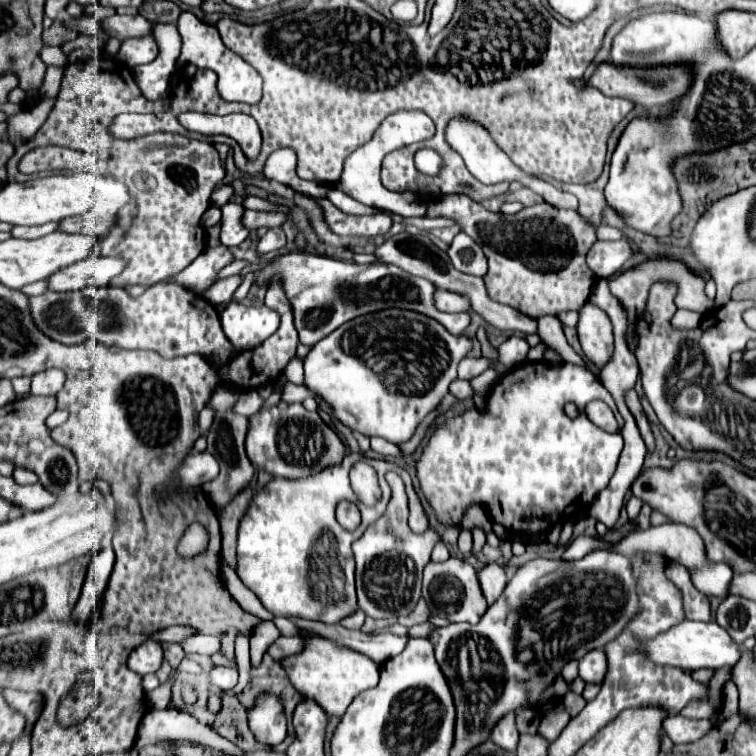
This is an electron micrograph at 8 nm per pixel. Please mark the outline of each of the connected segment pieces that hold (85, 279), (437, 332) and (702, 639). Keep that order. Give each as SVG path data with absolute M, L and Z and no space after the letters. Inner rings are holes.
M92 255L68 269L60 269L60 273L54 273L48 279L50 291L80 291L90 285L106 287L124 271L124 267L126 263L120 257Z
M382 309L360 315L318 341L304 361L306 385L322 395L336 411L336 419L368 437L382 437L390 443L406 443L422 419L434 411L448 387L458 379L458 363L472 351L472 337L452 335L442 323L408 309Z
M682 621L680 625L674 625L672 629L668 629L666 633L662 633L660 637L654 637L652 641L644 643L644 651L662 665L674 665L680 667L684 671L696 671L696 669L722 669L722 667L734 667L740 657L740 645L728 635L728 631L724 627L720 627L716 621Z

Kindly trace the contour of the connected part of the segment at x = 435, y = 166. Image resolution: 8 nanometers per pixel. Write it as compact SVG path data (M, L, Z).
M424 147L424 149L416 151L414 165L416 165L416 169L420 173L424 173L428 177L436 177L436 175L440 175L440 171L444 167L444 161L442 161L442 157L440 157L440 153L436 149Z

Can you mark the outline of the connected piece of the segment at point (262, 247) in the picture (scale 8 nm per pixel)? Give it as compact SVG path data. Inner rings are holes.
M270 229L264 238L259 239L257 243L257 251L260 254L266 254L274 249L280 249L284 245L284 233L276 233L276 231L282 231L282 229Z

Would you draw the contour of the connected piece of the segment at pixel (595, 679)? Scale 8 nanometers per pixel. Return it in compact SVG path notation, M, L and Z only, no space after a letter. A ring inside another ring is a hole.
M594 649L592 653L586 653L584 659L580 659L578 677L586 683L602 683L606 673L606 655L602 649Z

